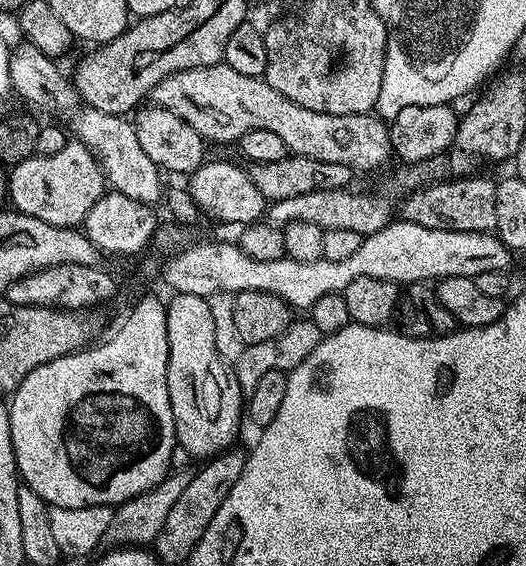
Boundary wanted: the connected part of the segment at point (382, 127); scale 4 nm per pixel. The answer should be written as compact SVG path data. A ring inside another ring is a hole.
M224 62L206 68L183 70L163 78L154 86L151 100L156 107L166 108L179 114L179 118L186 120L202 138L209 142L212 140L218 140L221 144L227 143L228 140L237 142L243 134L247 134L247 130L271 130L271 134L279 134L279 138L283 138L283 142L294 156L315 158L319 162L335 162L358 173L369 172L372 168L379 167L391 156L389 129L384 119L363 112L336 116L307 110L291 102L291 98L283 98L283 94L279 94L279 90L271 87L262 77L239 74L239 70L231 70L231 66Z

